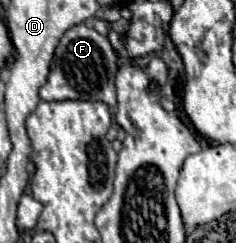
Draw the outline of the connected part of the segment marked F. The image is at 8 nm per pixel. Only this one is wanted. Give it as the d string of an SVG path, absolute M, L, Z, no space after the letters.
M77 24L69 28L55 50L47 82L39 88L41 100L93 100L103 102L109 108L117 106L115 98L115 74L119 70L117 54L111 48L107 36L99 34L91 24Z

